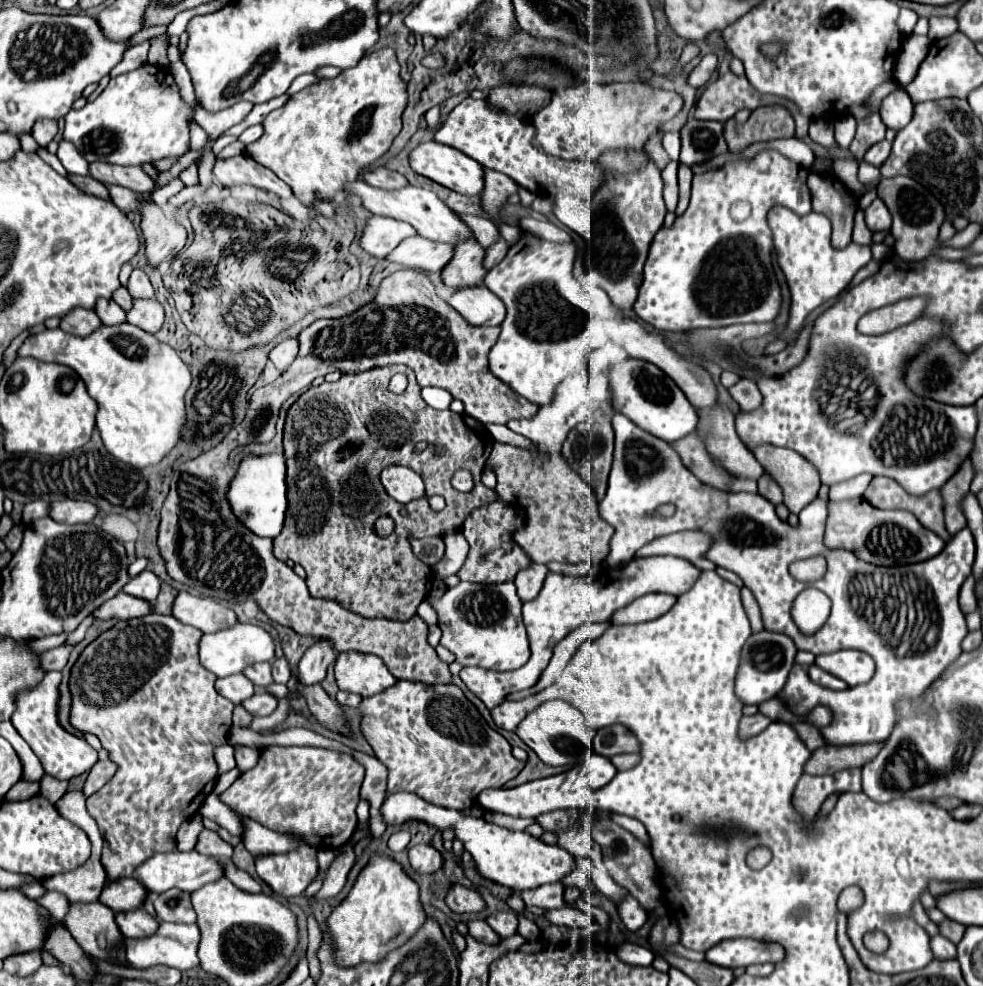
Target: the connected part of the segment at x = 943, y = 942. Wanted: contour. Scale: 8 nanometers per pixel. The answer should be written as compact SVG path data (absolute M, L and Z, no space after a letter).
M935 935L931 939L931 949L937 959L955 959L957 957L957 945L953 945L949 939Z

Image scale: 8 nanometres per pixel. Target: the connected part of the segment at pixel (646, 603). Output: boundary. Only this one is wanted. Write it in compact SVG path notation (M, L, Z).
M645 595L637 601L629 603L625 609L619 609L613 613L611 623L613 625L629 625L629 623L643 623L649 619L657 619L665 615L675 605L673 595Z

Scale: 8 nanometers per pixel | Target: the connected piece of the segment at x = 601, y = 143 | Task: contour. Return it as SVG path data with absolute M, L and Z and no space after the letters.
M581 83L559 91L551 103L533 115L537 127L535 145L549 155L561 159L597 161L607 149L643 149L645 141L669 121L683 105L683 99L673 91L659 91L643 83Z

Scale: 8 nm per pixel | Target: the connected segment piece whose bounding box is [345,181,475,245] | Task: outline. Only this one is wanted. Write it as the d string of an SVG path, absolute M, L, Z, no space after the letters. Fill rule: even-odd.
M355 181L355 183L349 183L345 187L345 193L351 193L351 195L357 195L361 197L363 205L373 213L373 215L385 215L385 217L393 217L393 219L399 219L399 221L407 221L411 223L417 233L425 239L431 239L431 241L441 241L441 243L451 243L451 245L457 245L457 241L465 241L465 239L475 239L473 237L473 231L469 229L469 225L451 209L447 207L437 193L429 191L429 189L421 189L421 187L405 187L401 191L383 191L383 189L375 189L367 183L361 183L361 181Z

